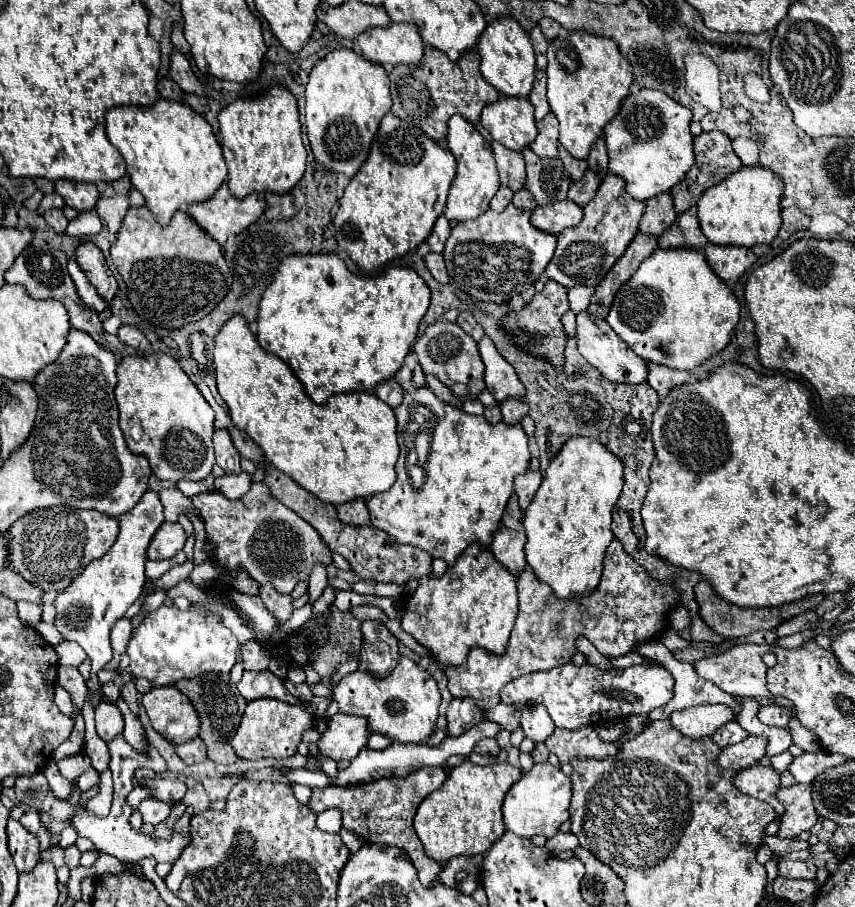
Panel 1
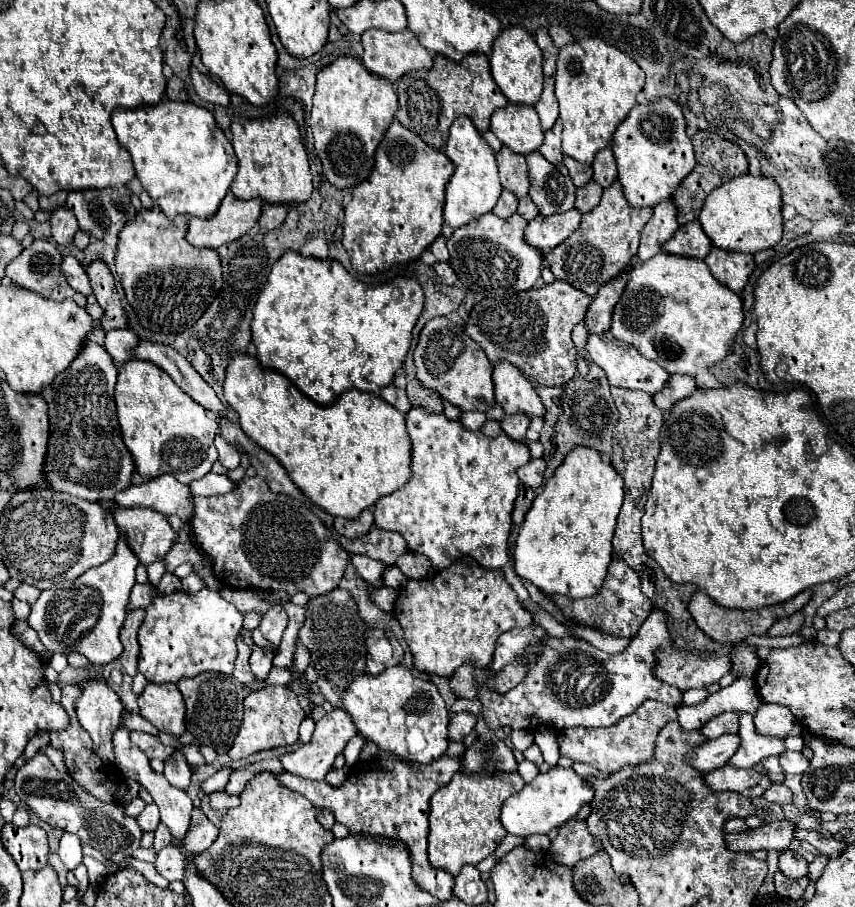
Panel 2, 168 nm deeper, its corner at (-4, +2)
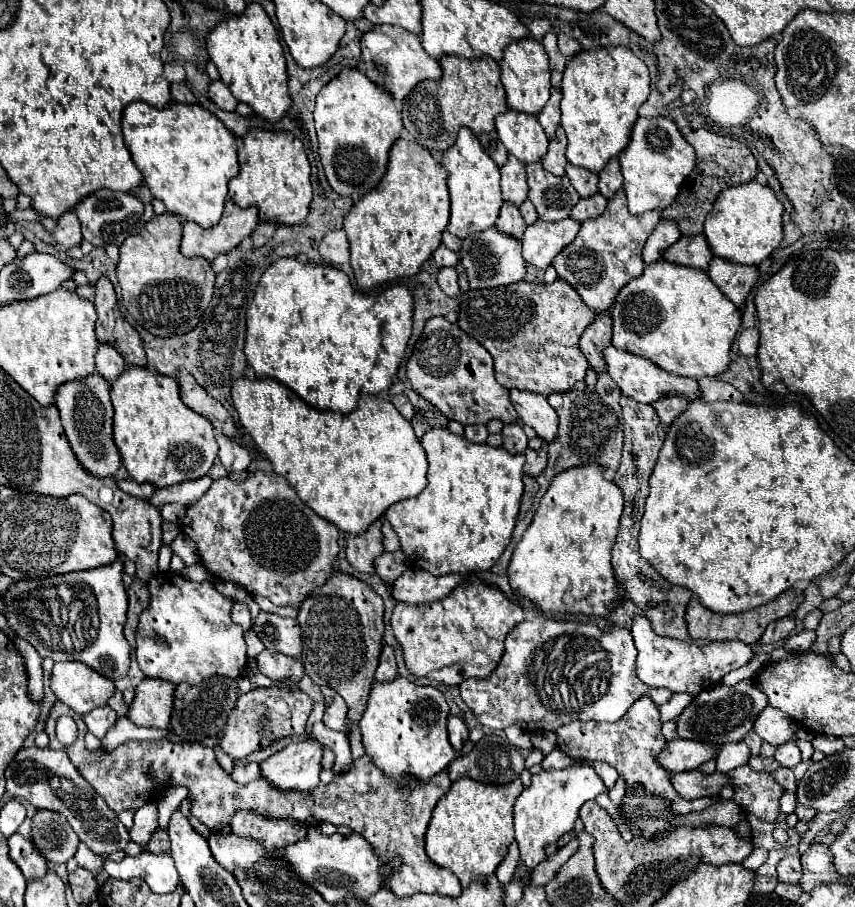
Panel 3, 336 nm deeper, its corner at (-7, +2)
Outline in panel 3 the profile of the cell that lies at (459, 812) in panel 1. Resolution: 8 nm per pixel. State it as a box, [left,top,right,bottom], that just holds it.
[424,777,522,887]

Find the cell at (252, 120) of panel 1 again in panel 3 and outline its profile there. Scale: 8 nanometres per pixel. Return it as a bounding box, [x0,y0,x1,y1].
[228,129,312,225]

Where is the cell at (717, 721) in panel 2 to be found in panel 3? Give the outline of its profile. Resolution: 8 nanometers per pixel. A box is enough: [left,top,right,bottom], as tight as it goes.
[674,679,768,745]

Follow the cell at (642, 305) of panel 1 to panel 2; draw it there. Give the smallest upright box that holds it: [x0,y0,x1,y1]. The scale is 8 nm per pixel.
[611,251,743,375]

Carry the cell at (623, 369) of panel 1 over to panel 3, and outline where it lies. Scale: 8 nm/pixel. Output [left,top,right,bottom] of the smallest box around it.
[604,345,700,403]

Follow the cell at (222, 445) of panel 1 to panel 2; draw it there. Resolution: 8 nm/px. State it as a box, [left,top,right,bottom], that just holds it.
[215,435,241,471]

